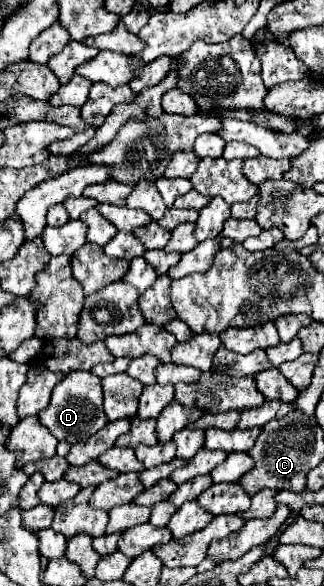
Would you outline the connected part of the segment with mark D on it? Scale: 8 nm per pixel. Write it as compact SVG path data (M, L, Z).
M73 371L65 375L65 379L55 385L49 407L39 413L39 421L51 431L51 435L55 435L59 441L69 441L71 445L95 435L99 429L103 429L109 423L103 411L101 379L89 371Z

